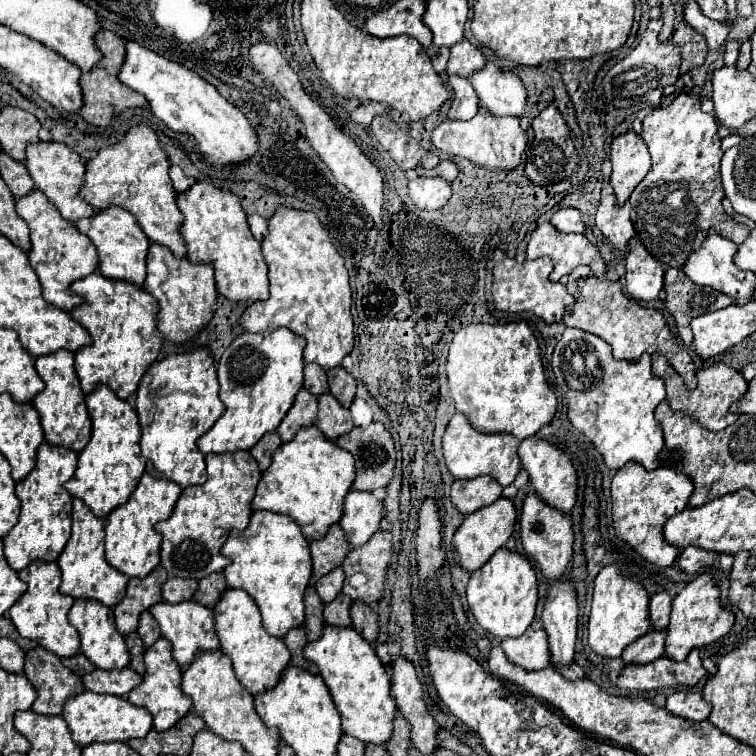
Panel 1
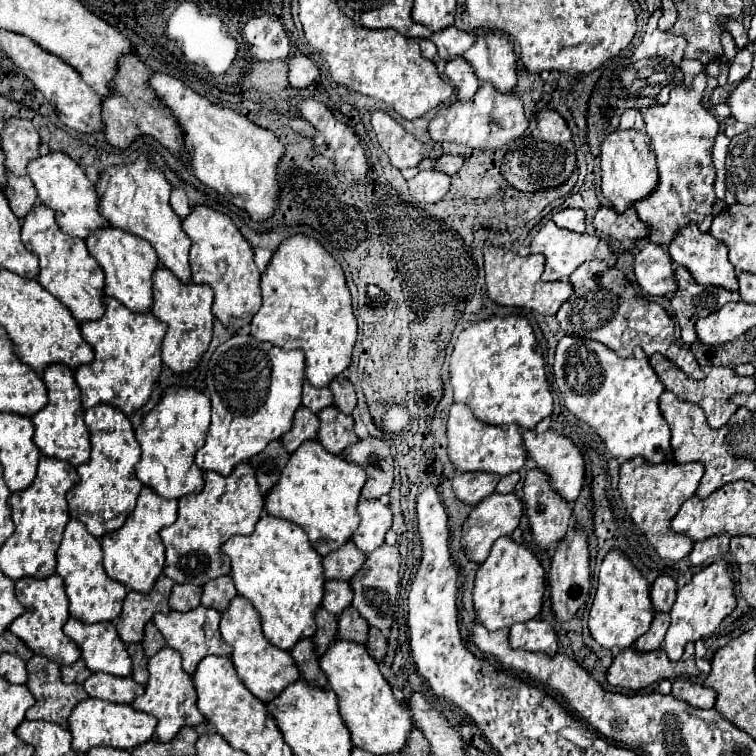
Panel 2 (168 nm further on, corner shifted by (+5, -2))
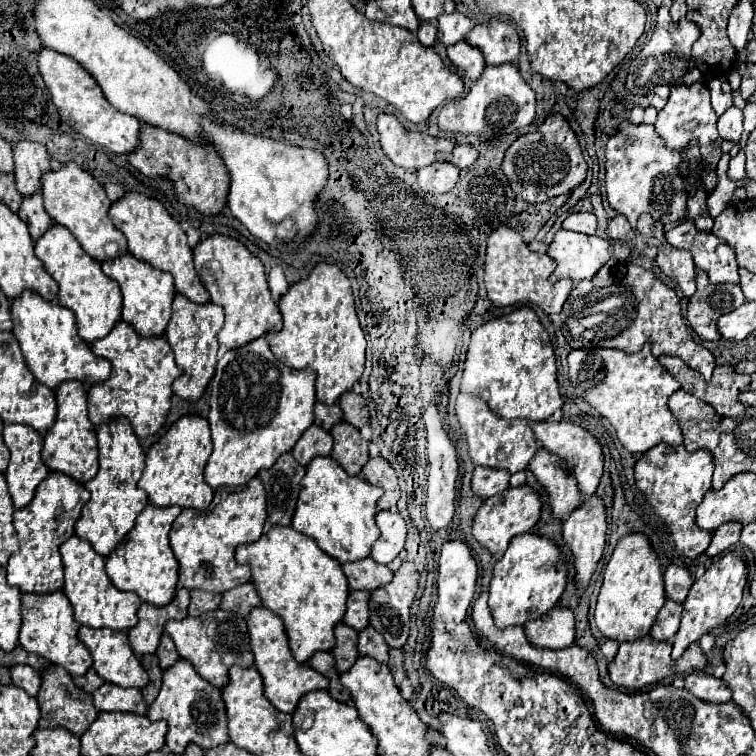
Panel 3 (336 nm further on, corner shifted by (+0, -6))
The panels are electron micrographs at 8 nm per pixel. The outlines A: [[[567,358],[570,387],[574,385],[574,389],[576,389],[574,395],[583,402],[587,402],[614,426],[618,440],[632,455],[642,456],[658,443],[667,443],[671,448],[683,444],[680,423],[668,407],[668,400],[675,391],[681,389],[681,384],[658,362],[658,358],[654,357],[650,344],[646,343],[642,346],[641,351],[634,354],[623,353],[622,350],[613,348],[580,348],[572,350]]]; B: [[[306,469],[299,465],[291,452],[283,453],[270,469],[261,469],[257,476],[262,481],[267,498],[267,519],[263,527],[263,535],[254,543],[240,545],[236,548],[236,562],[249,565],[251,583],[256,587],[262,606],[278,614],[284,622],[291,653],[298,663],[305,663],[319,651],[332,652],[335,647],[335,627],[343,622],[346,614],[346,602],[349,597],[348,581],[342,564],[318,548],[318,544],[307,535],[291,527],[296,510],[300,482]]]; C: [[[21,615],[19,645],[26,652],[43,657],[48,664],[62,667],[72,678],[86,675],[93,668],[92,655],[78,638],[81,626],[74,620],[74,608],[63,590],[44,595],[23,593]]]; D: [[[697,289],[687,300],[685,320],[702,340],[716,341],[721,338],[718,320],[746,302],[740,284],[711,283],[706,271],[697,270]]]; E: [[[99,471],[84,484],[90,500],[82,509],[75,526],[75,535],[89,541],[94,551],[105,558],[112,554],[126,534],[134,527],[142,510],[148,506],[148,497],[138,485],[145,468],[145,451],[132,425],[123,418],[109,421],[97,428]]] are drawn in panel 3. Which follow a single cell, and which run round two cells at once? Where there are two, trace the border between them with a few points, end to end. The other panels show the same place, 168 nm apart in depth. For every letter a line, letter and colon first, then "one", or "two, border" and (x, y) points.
A: one
B: two, border (290, 526), (277, 525), (263, 534)
C: one
D: one
E: one

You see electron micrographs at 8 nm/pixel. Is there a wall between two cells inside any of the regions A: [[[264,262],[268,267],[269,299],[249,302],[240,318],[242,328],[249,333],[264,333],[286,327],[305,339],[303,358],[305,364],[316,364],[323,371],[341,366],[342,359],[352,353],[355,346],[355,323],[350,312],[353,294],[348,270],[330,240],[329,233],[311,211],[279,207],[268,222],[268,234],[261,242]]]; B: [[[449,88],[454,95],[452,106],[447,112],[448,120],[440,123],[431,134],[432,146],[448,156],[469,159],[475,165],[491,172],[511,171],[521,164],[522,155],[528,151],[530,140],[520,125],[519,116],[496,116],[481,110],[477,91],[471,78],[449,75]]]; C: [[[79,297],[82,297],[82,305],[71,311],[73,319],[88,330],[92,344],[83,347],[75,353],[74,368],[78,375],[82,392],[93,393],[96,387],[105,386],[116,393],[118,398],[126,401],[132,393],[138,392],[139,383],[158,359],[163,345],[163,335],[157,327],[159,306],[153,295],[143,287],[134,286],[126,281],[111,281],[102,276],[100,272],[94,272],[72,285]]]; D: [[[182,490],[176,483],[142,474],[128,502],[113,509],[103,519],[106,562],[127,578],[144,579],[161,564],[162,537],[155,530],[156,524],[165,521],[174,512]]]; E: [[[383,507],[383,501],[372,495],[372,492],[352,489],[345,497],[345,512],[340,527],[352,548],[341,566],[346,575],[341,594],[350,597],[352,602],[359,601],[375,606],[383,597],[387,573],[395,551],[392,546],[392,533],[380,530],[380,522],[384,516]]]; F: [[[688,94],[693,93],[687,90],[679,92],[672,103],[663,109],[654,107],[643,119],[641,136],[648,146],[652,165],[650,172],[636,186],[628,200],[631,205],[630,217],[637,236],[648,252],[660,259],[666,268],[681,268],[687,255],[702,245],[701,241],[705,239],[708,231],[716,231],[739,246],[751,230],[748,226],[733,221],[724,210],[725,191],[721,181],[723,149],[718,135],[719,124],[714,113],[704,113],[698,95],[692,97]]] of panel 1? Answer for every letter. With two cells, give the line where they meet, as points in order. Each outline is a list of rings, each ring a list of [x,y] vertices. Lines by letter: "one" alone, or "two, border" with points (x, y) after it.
A: one
B: two, border (480, 110), (466, 120), (459, 118), (450, 118), (448, 120)
C: one
D: one
E: two, border (379, 530), (363, 544), (352, 547)
F: one

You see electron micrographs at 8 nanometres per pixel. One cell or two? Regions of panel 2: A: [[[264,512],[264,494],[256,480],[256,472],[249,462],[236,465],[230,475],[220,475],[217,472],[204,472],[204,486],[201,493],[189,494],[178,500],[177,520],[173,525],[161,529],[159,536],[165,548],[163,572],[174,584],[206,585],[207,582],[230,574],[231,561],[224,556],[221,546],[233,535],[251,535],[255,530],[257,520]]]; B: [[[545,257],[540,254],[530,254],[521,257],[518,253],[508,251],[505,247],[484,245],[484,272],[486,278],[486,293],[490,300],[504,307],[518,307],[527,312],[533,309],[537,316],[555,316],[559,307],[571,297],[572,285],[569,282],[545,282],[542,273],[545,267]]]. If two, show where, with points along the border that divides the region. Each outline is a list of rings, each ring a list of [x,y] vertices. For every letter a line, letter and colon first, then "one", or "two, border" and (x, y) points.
A: one
B: one

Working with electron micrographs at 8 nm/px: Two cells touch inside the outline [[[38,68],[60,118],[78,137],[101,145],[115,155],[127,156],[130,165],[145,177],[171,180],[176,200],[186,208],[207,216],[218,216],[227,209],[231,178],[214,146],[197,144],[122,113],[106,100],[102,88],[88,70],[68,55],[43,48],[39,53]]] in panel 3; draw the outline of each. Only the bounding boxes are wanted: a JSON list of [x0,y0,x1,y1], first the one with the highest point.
[[38,48,141,156],[127,123,231,216]]

